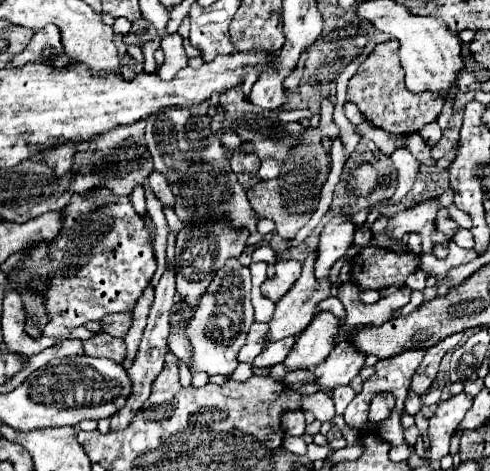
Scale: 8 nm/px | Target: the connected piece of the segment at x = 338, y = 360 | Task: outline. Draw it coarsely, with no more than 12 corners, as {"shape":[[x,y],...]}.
{"shape":[[349,343],[315,367],[313,385],[331,395],[359,375],[365,355]]}

